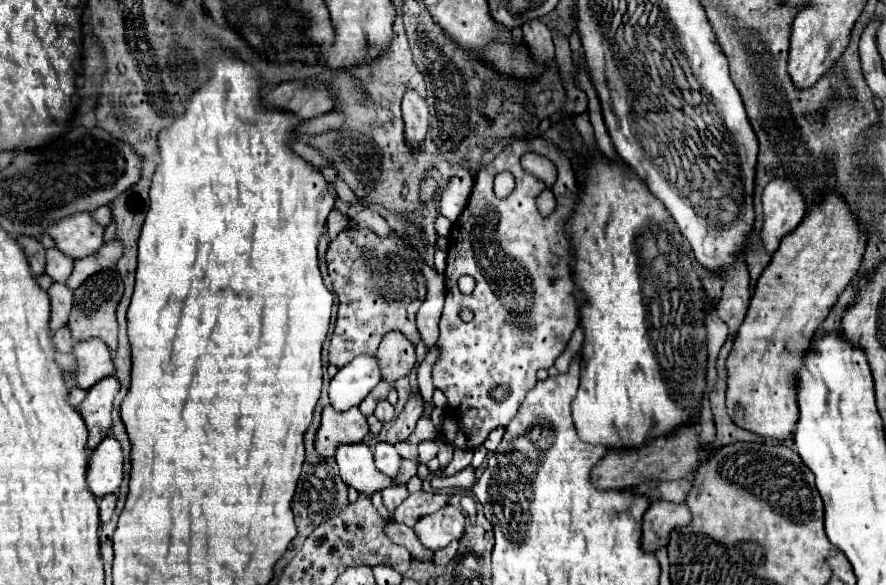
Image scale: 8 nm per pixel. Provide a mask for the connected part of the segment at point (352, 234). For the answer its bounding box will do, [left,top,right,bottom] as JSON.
[326,228,426,368]

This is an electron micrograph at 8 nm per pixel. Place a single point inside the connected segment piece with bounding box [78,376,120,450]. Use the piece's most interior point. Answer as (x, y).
(96, 408)

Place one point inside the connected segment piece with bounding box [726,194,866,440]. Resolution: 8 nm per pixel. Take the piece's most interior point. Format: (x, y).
(813, 265)

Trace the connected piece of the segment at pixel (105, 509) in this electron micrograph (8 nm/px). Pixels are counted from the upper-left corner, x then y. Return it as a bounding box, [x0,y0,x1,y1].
[100,494,118,522]

